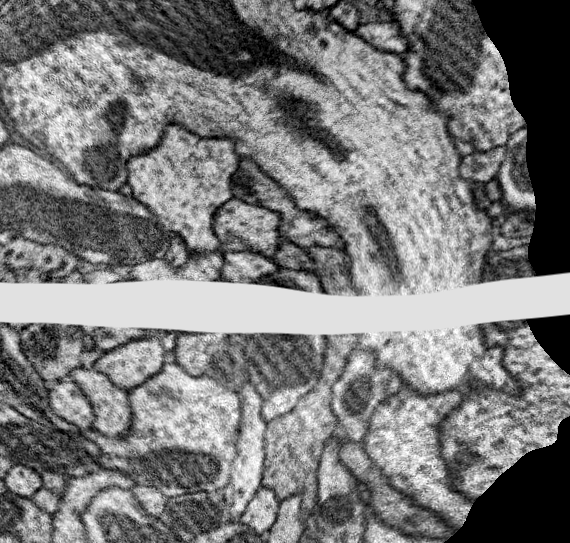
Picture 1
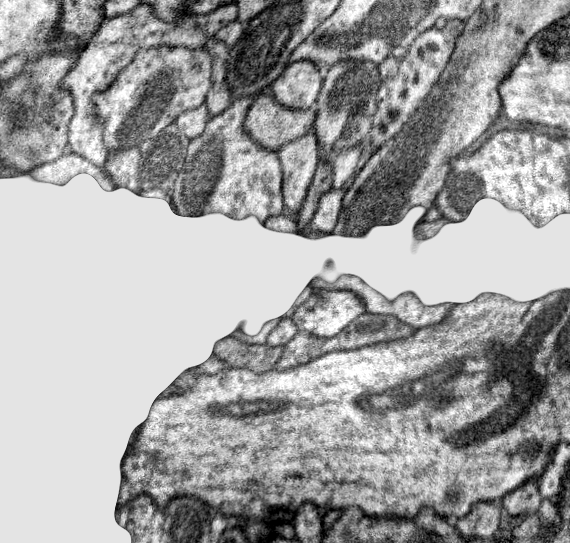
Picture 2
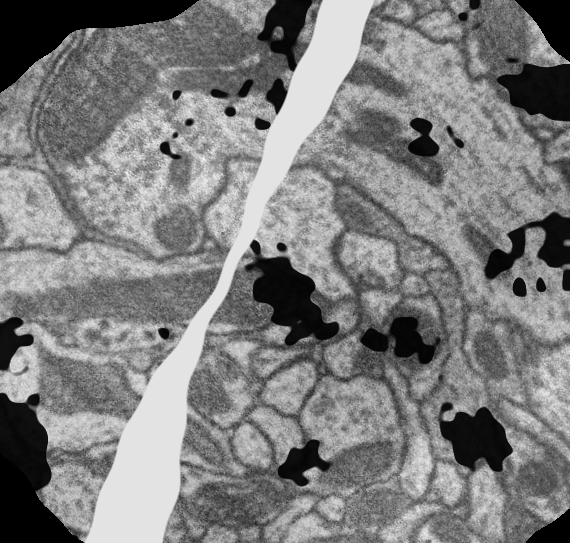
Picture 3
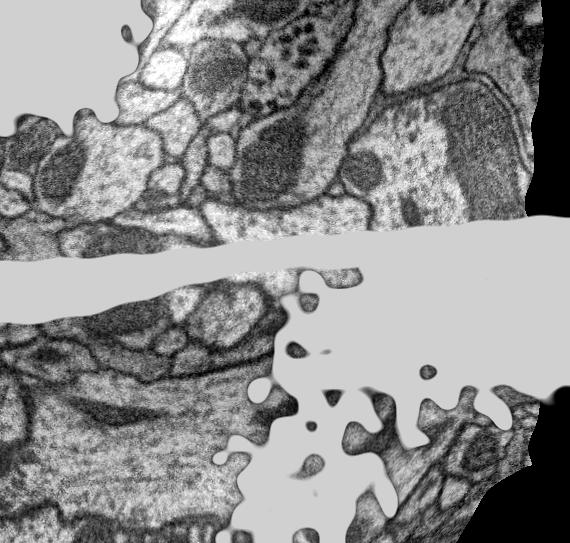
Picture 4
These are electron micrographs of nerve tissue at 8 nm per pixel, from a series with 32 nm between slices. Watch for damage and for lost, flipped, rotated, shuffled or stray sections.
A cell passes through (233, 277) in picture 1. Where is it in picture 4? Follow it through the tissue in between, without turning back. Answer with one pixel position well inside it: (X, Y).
(183, 300)

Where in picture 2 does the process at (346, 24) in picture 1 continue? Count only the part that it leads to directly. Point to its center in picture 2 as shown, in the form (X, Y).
(527, 499)

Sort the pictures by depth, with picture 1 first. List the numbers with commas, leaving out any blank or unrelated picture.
1, 3, 2, 4

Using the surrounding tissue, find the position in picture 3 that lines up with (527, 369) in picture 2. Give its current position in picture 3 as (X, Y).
(265, 66)

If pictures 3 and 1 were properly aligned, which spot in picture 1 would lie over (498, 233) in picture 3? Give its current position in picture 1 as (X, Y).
(399, 226)

